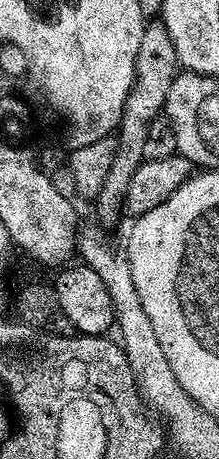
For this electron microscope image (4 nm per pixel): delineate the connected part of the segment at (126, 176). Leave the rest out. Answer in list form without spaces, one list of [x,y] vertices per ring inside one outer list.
[[[162,23],[148,24],[141,35],[141,51],[137,51],[135,83],[125,99],[123,112],[118,114],[117,117],[119,133],[117,132],[115,154],[113,155],[113,163],[109,166],[109,175],[101,186],[101,191],[117,193],[117,191],[129,187],[137,167],[144,162],[143,148],[147,140],[153,136],[151,124],[154,123],[155,116],[158,113],[160,116],[164,112],[169,87],[174,83],[180,72],[181,66],[177,51],[174,50],[173,39],[170,38],[169,31]]]

